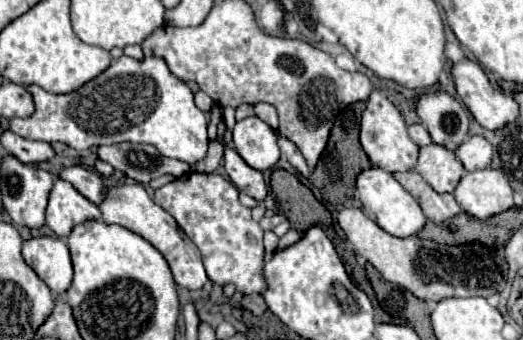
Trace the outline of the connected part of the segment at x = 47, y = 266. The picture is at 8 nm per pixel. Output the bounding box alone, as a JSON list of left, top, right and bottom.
[23,235,73,295]

